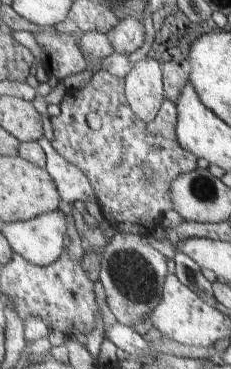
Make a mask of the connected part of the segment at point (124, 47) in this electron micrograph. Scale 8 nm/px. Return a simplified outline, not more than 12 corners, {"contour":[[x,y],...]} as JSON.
{"contour":[[126,17],[107,33],[115,53],[128,56],[142,45],[143,21]]}

